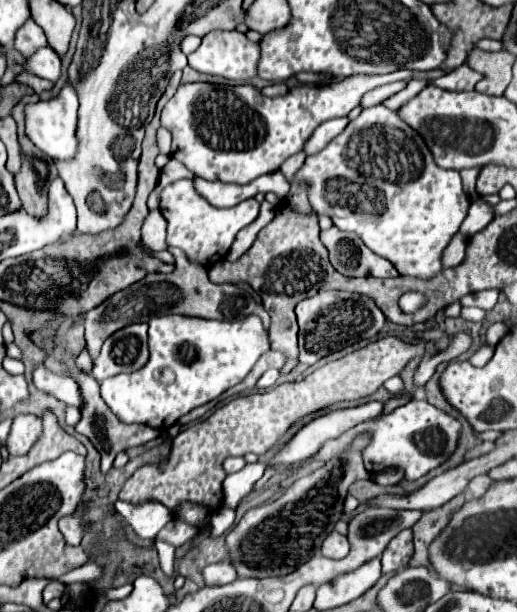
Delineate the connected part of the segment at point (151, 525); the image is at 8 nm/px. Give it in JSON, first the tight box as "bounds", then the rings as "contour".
{"bounds":[116,500,172,540],"contour":[[[118,500],[116,510],[126,518],[126,522],[134,528],[136,536],[142,540],[156,538],[162,526],[172,520],[172,514],[168,508],[164,504],[153,501],[144,500],[134,504],[126,500]]]}

